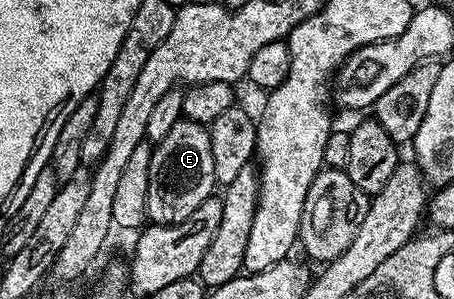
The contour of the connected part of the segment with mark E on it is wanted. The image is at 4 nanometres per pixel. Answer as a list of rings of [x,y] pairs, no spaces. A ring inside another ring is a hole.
[[[182,117],[159,142],[154,143],[149,164],[149,204],[147,205],[148,219],[156,226],[181,224],[205,204],[207,198],[216,193],[217,183],[213,172],[213,144],[208,127],[197,124],[193,120]]]

